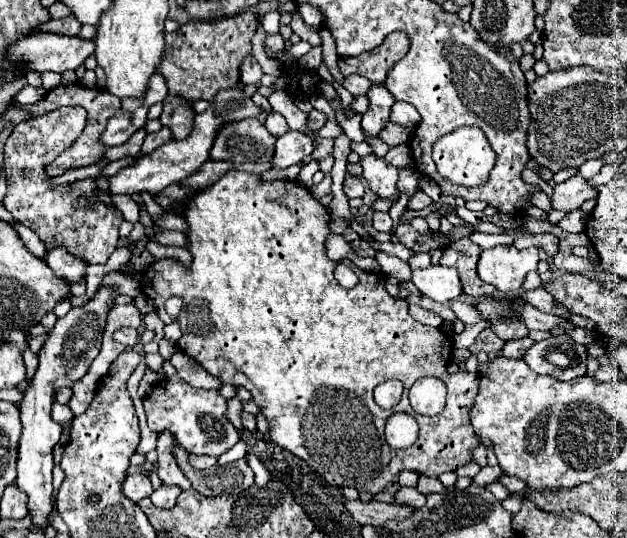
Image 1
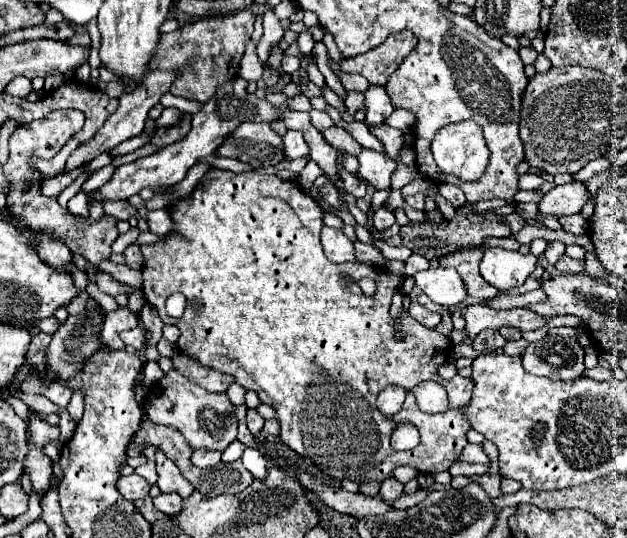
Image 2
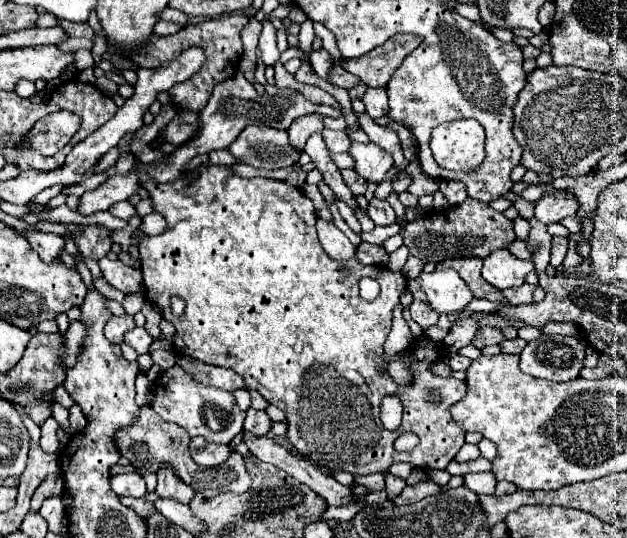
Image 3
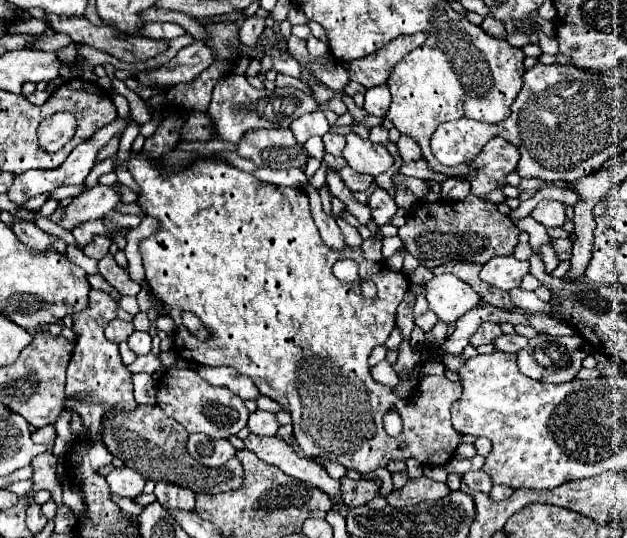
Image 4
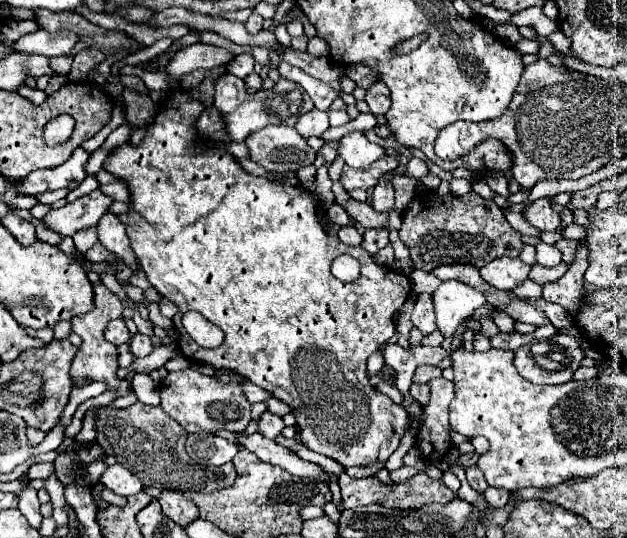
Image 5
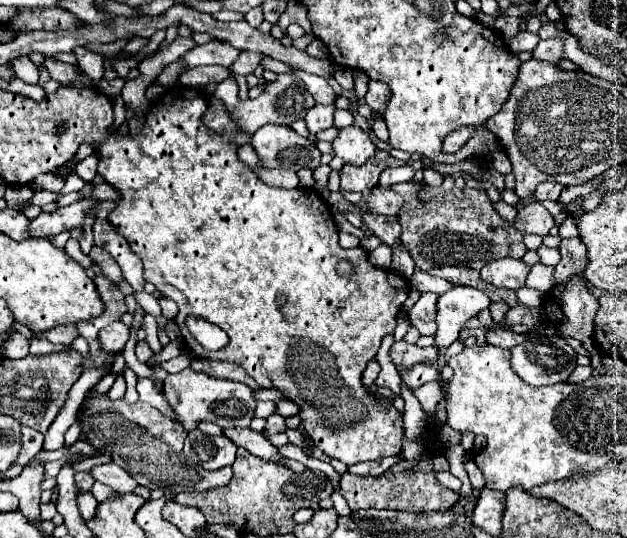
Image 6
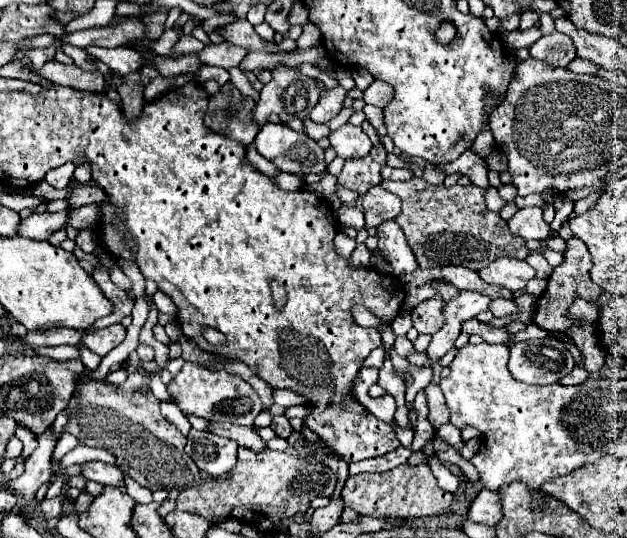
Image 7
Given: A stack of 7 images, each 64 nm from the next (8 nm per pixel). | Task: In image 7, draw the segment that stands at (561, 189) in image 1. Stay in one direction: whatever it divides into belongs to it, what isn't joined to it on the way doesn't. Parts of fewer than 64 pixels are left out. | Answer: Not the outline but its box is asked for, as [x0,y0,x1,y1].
[508,206,550,240]

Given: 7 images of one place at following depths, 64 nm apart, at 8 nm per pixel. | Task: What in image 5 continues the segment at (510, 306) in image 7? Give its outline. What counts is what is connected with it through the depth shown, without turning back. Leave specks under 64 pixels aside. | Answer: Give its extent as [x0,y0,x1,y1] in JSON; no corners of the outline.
[494,312,514,334]

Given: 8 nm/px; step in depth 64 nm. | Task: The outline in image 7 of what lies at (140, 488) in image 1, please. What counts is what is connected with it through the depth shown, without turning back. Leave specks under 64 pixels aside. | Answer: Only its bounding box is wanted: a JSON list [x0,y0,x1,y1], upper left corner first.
[82,462,126,488]

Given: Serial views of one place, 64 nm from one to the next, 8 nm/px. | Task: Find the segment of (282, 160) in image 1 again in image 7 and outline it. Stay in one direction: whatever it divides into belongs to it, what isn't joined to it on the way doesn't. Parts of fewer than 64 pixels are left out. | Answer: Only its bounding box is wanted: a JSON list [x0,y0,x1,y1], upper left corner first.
[308,86,346,124]

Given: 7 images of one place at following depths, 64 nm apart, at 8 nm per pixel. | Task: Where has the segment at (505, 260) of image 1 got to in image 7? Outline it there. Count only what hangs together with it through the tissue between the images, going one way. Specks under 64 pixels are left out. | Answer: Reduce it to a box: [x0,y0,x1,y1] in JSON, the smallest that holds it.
[478,258,536,292]

